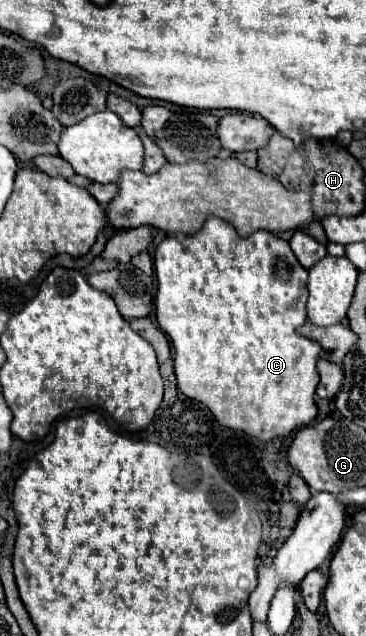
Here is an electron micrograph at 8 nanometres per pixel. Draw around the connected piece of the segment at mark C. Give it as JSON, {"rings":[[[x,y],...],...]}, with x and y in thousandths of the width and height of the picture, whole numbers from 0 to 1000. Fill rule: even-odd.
{"rings":[[[571,341],[555,354],[555,360],[533,369],[511,369],[500,376],[456,373],[423,395],[423,432],[429,432],[429,464],[423,464],[423,486],[429,486],[429,505],[434,514],[462,527],[473,546],[478,546],[478,593],[489,599],[489,615],[505,618],[516,627],[549,631],[593,659],[593,665],[615,665],[615,671],[637,678],[664,681],[697,681],[686,687],[702,687],[708,693],[740,693],[751,687],[779,687],[795,678],[817,675],[822,668],[844,668],[866,656],[866,637],[861,637],[861,612],[872,605],[872,586],[866,586],[866,564],[877,558],[877,542],[861,536],[822,530],[811,524],[811,514],[833,508],[839,502],[839,426],[806,410],[806,401],[784,379],[762,376],[746,366],[730,363],[697,363],[680,373],[653,373],[642,360],[615,351],[609,344]]]}

